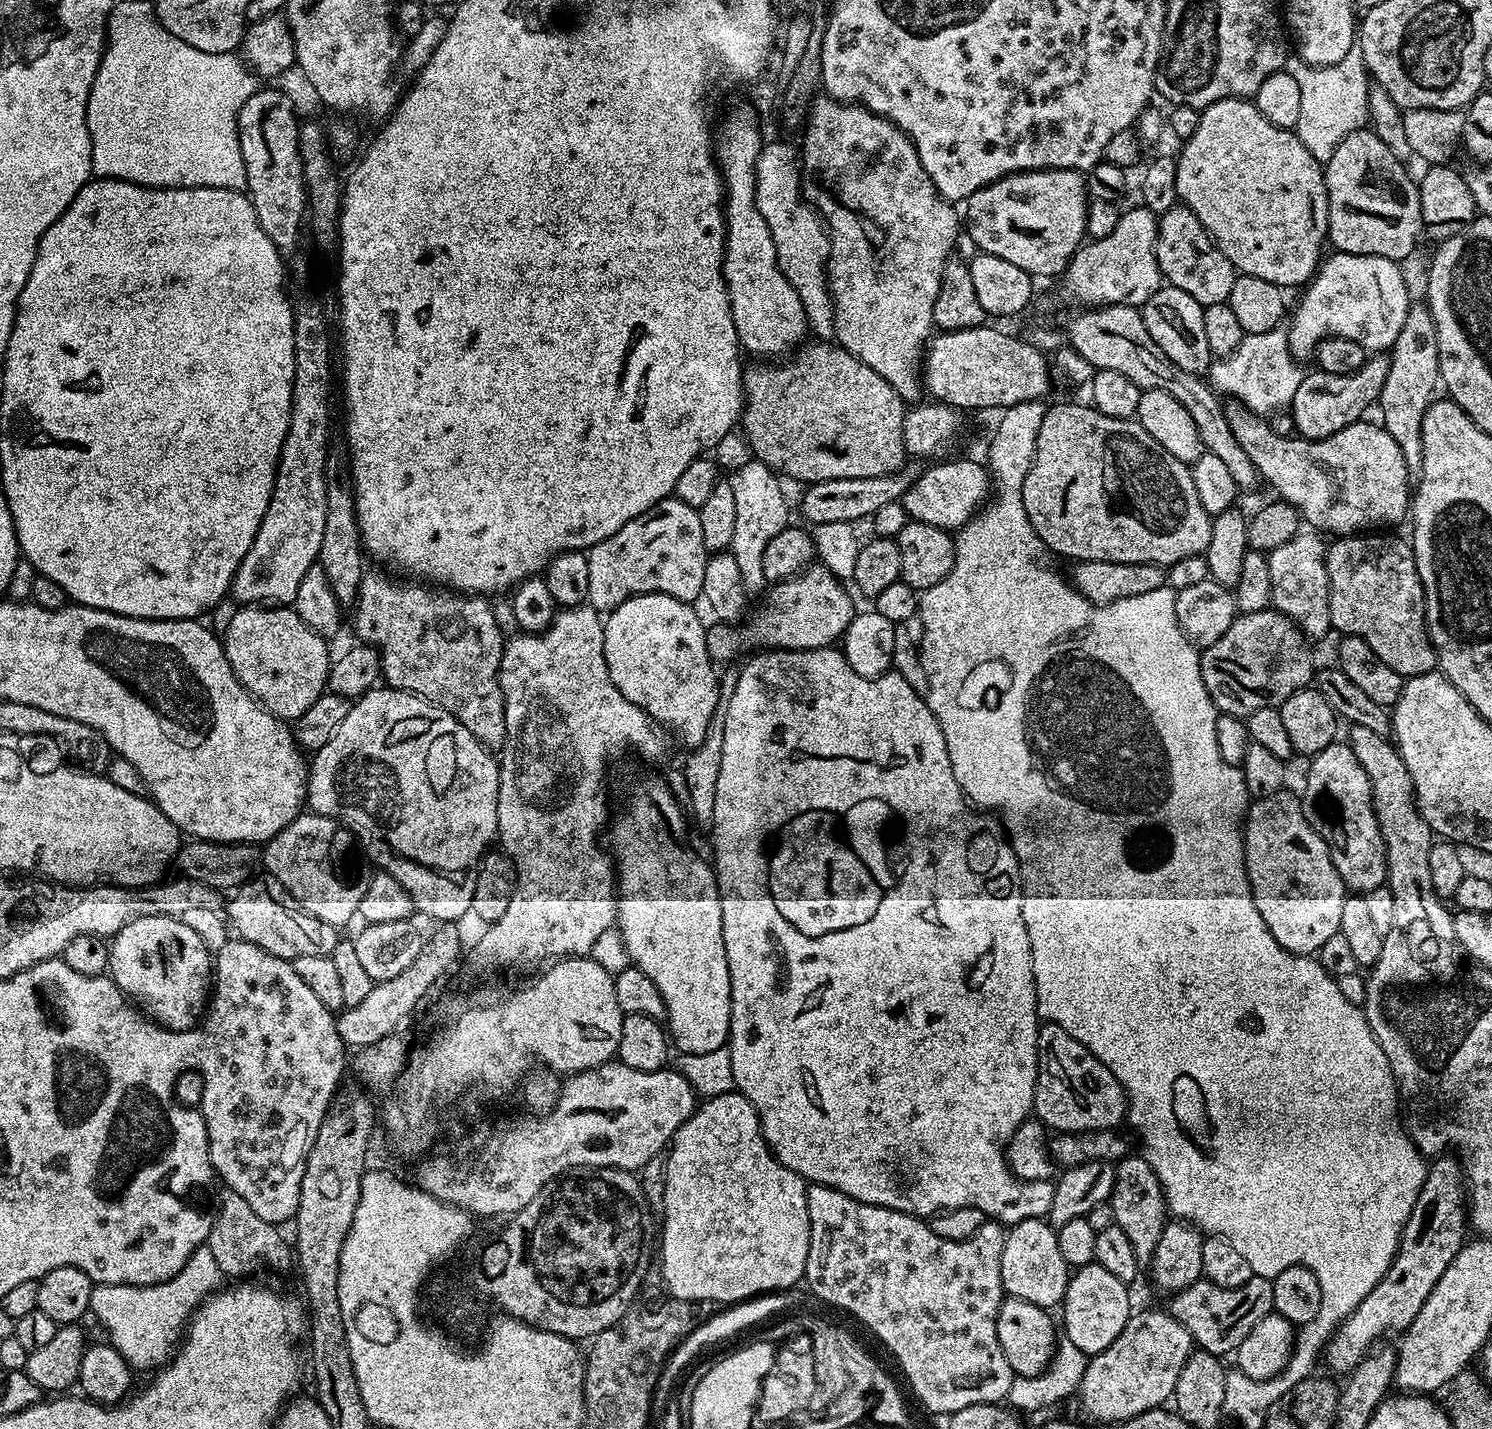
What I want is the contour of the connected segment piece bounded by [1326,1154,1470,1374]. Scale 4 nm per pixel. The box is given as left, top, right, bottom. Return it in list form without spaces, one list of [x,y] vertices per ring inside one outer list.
[[[1448,1154],[1433,1159],[1427,1165],[1424,1185],[1414,1202],[1414,1210],[1410,1210],[1410,1218],[1400,1235],[1400,1245],[1396,1251],[1396,1257],[1392,1259],[1390,1270],[1386,1270],[1382,1282],[1378,1282],[1378,1286],[1374,1286],[1374,1290],[1370,1290],[1370,1294],[1366,1294],[1366,1298],[1362,1298],[1358,1310],[1340,1323],[1339,1330],[1328,1342],[1326,1364],[1328,1360],[1329,1366],[1334,1371],[1351,1374],[1360,1361],[1373,1351],[1374,1345],[1380,1342],[1375,1342],[1375,1340],[1380,1340],[1383,1336],[1390,1335],[1391,1332],[1403,1333],[1404,1329],[1410,1326],[1410,1322],[1414,1322],[1414,1318],[1418,1318],[1418,1310],[1422,1310],[1422,1306],[1426,1306],[1426,1298],[1430,1298],[1434,1286],[1438,1286],[1438,1278],[1442,1278],[1442,1274],[1446,1274],[1446,1266],[1450,1266],[1450,1262],[1456,1257],[1458,1250],[1464,1247],[1466,1243],[1464,1231],[1467,1233],[1469,1228],[1470,1208],[1466,1203],[1466,1181],[1460,1161]]]

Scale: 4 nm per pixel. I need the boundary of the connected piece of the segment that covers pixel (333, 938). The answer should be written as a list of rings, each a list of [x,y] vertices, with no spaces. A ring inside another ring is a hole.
[[[267,874],[253,875],[231,896],[232,901],[226,904],[226,920],[239,939],[254,942],[254,946],[262,946],[262,950],[291,961],[314,954],[331,956],[335,950],[338,943],[337,925],[322,922],[300,907],[300,903],[284,889],[282,882],[278,882],[278,878]]]

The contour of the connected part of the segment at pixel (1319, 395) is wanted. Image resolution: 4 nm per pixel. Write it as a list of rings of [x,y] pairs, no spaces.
[[[1384,354],[1369,355],[1368,361],[1358,370],[1354,370],[1350,374],[1330,374],[1329,372],[1321,372],[1319,370],[1309,371],[1302,378],[1302,382],[1298,386],[1298,391],[1294,394],[1290,405],[1290,413],[1292,417],[1293,429],[1301,437],[1310,440],[1321,440],[1330,434],[1338,434],[1338,430],[1342,430],[1346,426],[1357,423],[1361,419],[1360,416],[1368,407],[1375,405],[1382,394],[1382,386],[1386,382],[1386,374],[1390,360]]]

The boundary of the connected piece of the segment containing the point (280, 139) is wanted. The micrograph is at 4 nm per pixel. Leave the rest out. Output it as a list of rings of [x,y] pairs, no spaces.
[[[261,87],[242,106],[236,129],[242,158],[246,162],[246,195],[258,214],[262,230],[281,253],[288,254],[300,240],[300,223],[306,220],[304,167],[300,157],[300,125],[296,108],[284,92]]]

